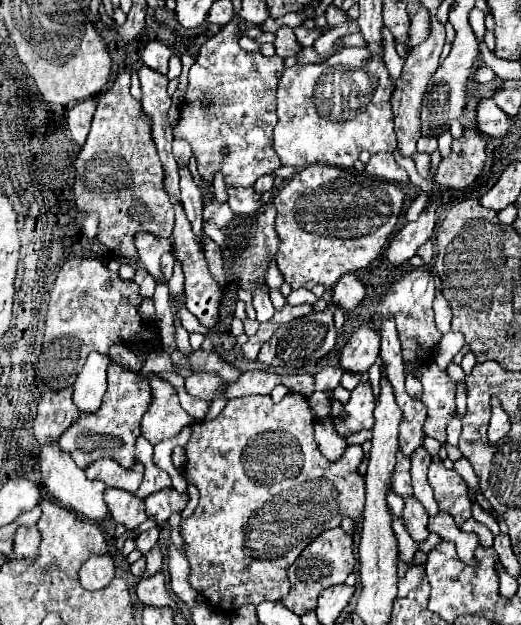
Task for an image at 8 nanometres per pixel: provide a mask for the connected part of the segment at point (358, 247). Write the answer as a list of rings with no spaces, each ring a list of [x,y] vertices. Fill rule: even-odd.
[[[309,166],[299,170],[275,196],[275,232],[281,240],[275,256],[285,282],[297,290],[317,284],[331,288],[345,272],[375,262],[399,222],[405,192],[391,182],[371,180],[353,168]]]

